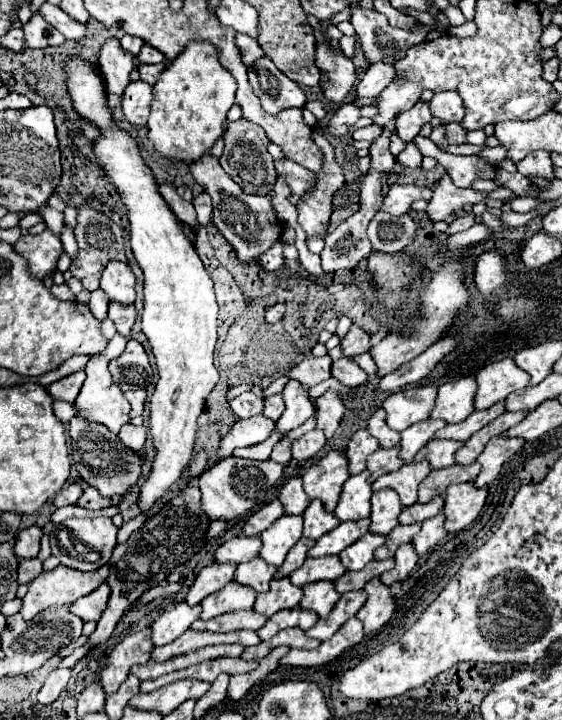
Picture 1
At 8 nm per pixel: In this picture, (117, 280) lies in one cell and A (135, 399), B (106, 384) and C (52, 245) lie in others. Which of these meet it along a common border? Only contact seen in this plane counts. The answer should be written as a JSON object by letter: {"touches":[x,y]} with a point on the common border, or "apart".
{"A":"apart","B":"apart","C":"apart"}

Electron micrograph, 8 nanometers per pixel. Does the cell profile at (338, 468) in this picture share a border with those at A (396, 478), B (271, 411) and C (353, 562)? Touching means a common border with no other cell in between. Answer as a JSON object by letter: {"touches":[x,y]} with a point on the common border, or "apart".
{"A":"apart","B":"apart","C":"apart"}

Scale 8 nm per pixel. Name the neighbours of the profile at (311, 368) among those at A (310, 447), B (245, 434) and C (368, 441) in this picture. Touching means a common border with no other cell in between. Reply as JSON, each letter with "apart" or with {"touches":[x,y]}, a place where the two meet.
{"A":"apart","B":"apart","C":"apart"}

